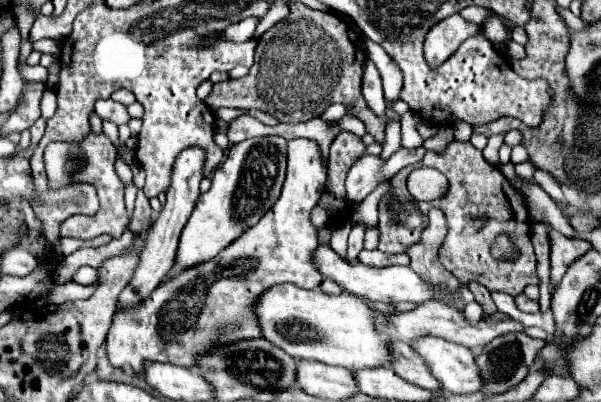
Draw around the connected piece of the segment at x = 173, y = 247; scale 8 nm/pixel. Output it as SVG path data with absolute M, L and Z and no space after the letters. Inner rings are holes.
M187 148L177 158L177 162L173 166L171 188L167 190L167 202L165 202L161 214L155 218L151 230L147 232L145 246L141 250L135 274L117 298L117 310L135 308L135 304L141 304L141 300L145 300L145 296L149 296L149 292L153 292L153 288L157 288L161 284L163 276L171 270L171 266L175 262L175 252L177 252L177 242L179 242L181 230L187 224L187 220L197 204L197 198L201 194L199 182L201 182L201 174L203 174L203 164L205 164L205 152L201 148Z

